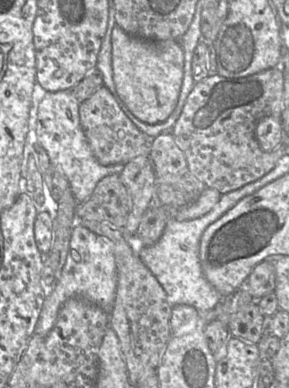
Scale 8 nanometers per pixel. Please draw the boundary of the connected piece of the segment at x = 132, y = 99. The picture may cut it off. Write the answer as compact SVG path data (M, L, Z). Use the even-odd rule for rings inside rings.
M115 24L112 31L112 67L116 91L137 119L157 124L170 116L177 105L184 75L181 40L146 40L126 33Z

